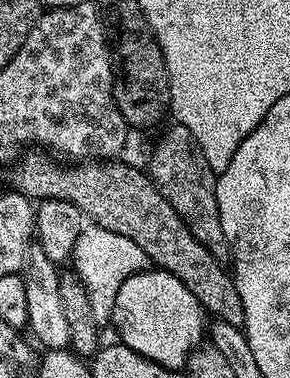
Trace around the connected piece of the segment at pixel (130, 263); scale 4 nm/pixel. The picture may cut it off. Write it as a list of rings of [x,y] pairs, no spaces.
[[[84,227],[77,238],[77,246],[73,253],[73,270],[79,275],[89,294],[89,302],[93,306],[93,314],[98,324],[103,326],[110,321],[113,302],[117,298],[117,290],[121,290],[121,282],[125,282],[125,278],[133,274],[144,271],[148,264],[147,255],[137,242],[121,234],[113,234],[113,230]]]

